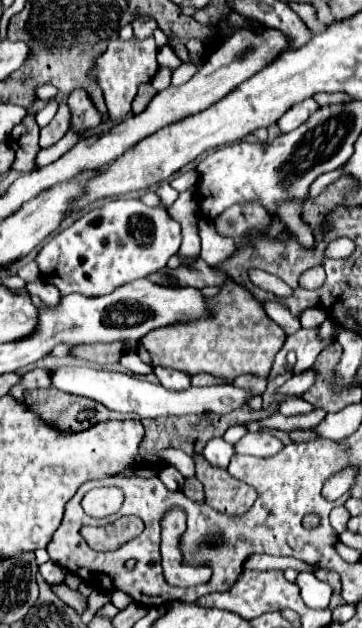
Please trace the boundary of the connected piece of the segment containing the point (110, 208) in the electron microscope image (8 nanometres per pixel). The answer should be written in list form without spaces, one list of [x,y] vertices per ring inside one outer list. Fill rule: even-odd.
[[[117,199],[85,213],[71,227],[51,237],[43,245],[35,261],[41,269],[41,279],[53,283],[61,291],[61,295],[73,291],[83,295],[105,295],[105,291],[113,291],[113,287],[119,287],[121,283],[143,279],[149,273],[165,267],[169,257],[179,251],[179,245],[181,245],[181,225],[167,213],[167,209],[147,207],[141,199]]]

